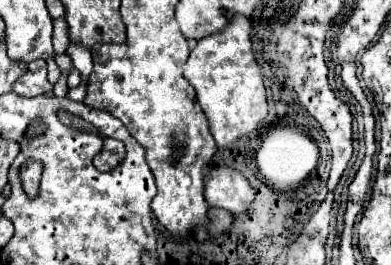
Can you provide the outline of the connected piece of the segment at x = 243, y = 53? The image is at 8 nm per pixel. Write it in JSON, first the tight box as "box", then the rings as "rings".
{"box":[184,16,268,146],"rings":[[[234,16],[218,34],[198,40],[184,66],[184,78],[194,86],[218,146],[232,146],[242,134],[254,132],[268,114],[262,70],[252,54],[250,20],[246,16]]]}

